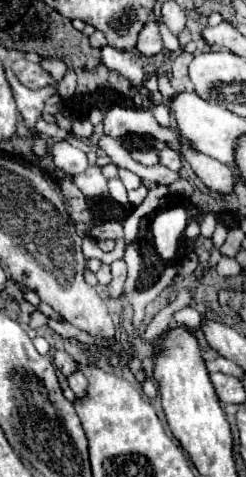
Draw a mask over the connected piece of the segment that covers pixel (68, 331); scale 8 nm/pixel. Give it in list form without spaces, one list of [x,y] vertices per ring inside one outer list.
[[[48,318],[47,325],[67,339],[75,338],[88,345],[98,345],[102,341],[102,339],[92,339],[88,333],[81,331],[65,320],[59,321],[54,318]]]

